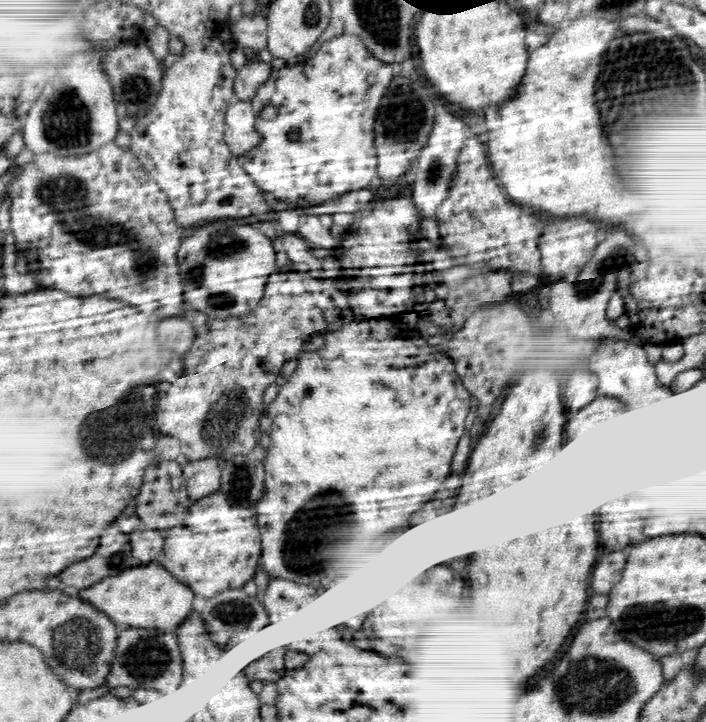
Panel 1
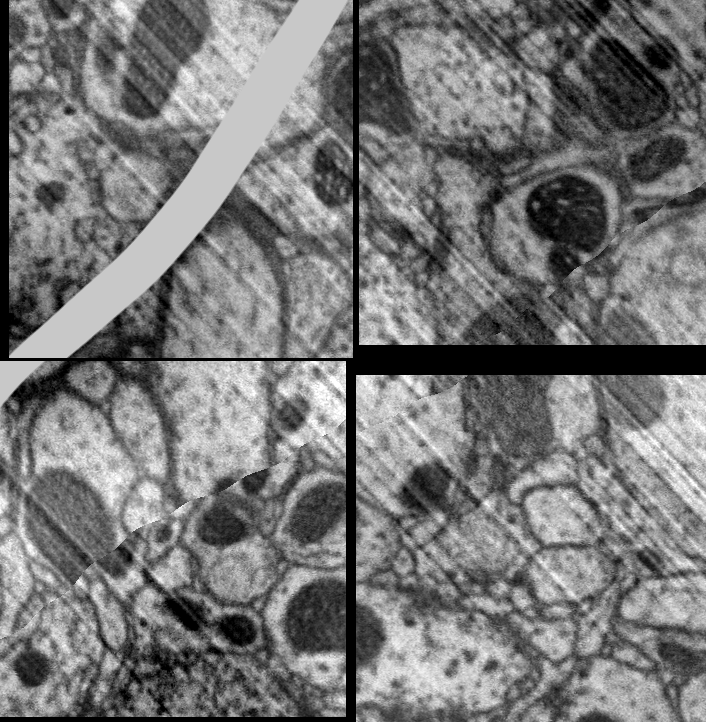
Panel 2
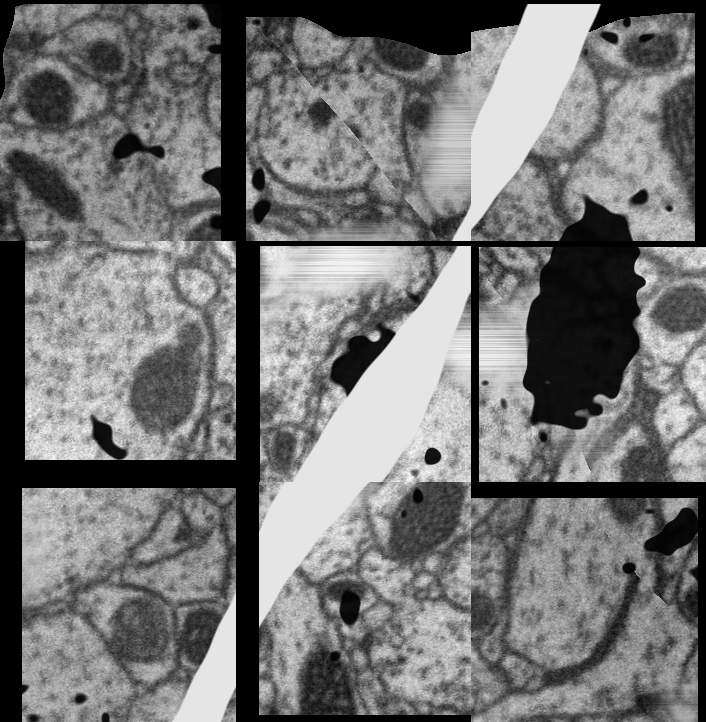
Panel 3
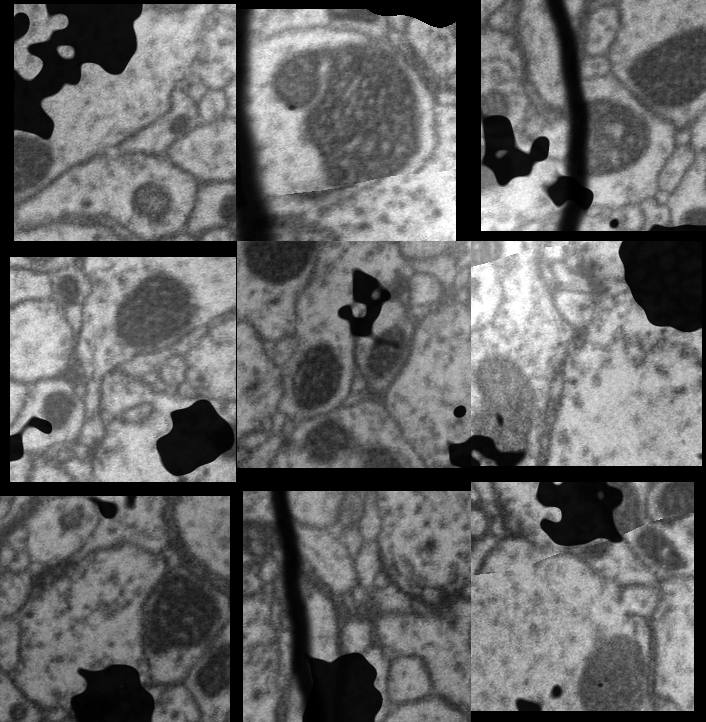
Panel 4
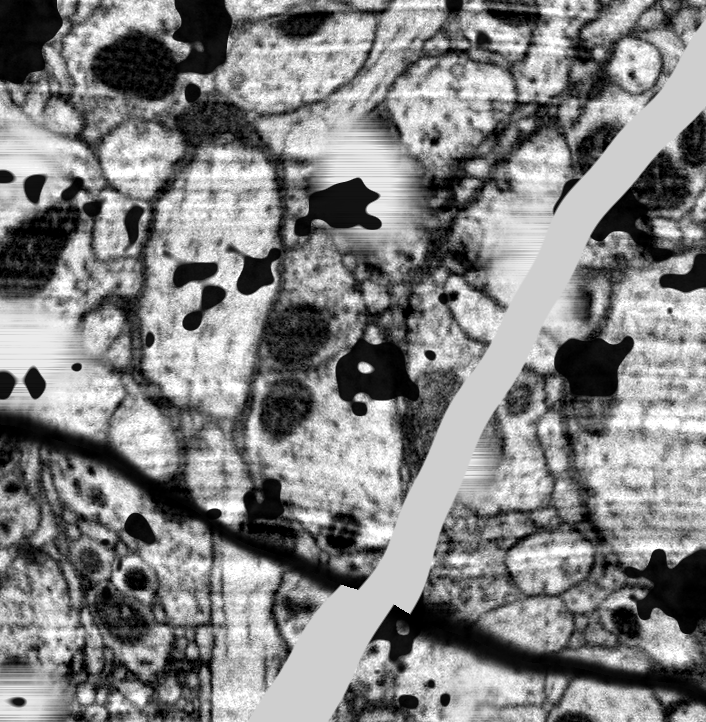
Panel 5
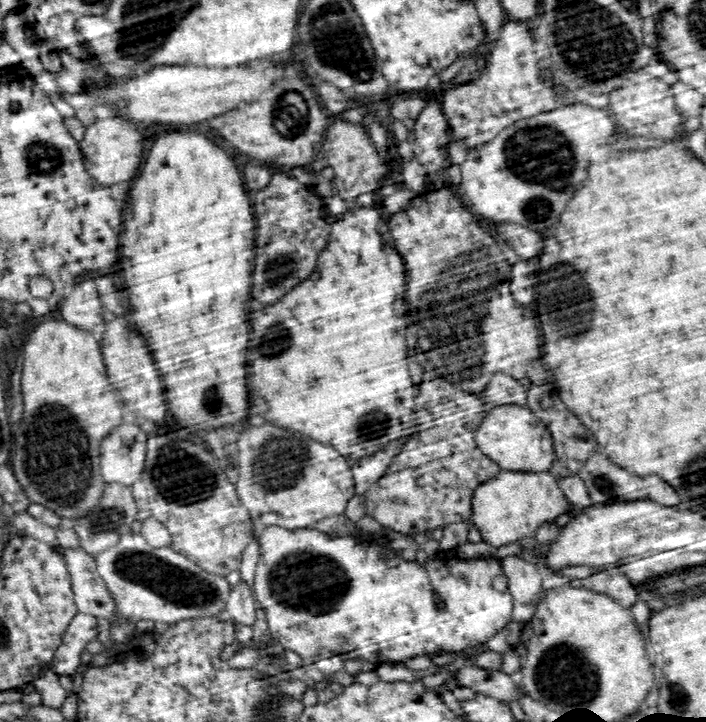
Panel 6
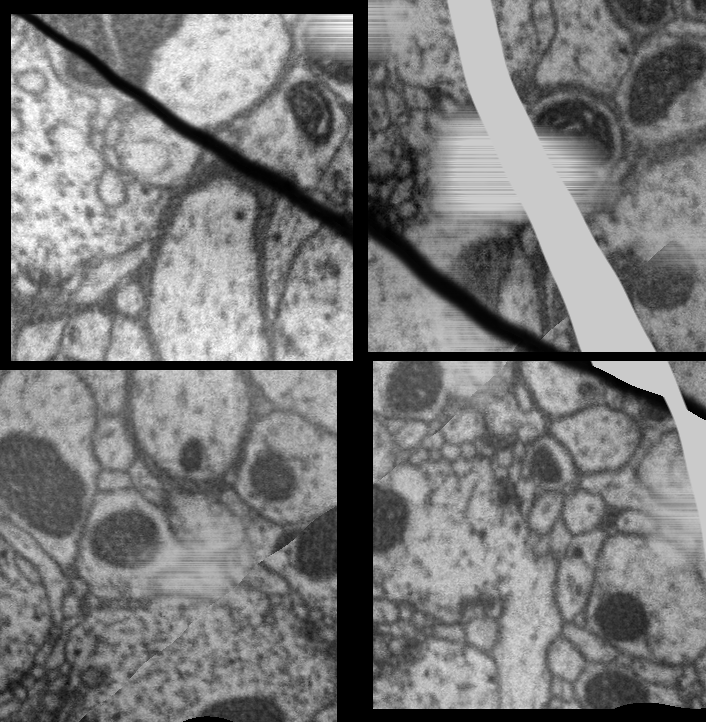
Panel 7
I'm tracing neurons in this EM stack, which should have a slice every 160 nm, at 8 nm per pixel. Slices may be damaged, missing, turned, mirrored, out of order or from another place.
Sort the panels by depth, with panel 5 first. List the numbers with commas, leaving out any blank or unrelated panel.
5, 6, 2, 7, 4, 1, 3

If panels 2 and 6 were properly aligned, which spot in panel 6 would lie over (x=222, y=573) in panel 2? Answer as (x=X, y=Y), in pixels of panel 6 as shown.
(x=184, y=532)

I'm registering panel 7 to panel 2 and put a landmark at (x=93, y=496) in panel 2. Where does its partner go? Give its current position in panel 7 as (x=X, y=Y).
(x=62, y=444)

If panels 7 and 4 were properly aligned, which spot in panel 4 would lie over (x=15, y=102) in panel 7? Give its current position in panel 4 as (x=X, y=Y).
(x=415, y=182)

